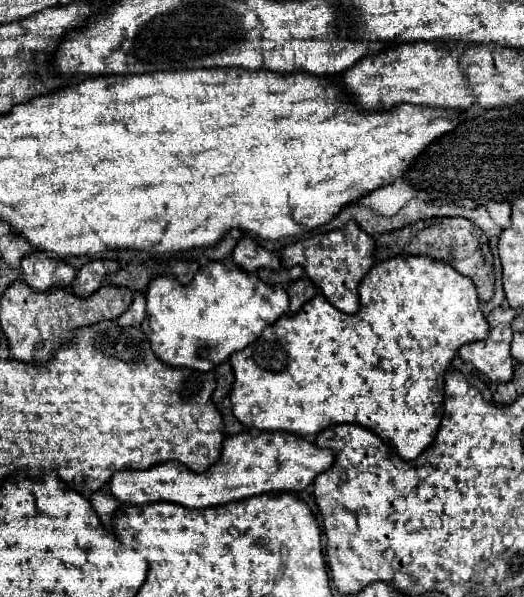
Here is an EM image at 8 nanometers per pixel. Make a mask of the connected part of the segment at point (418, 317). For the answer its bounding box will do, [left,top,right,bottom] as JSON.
[229,255,489,461]

